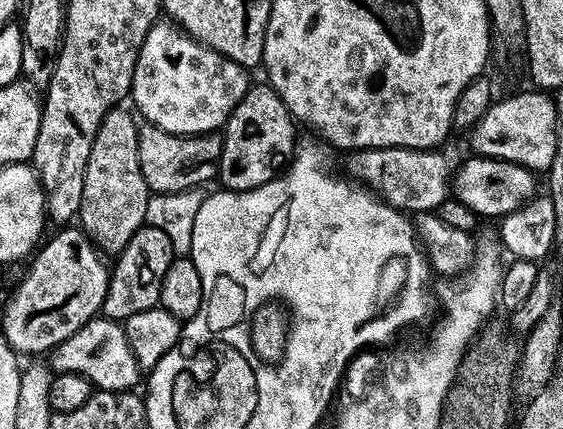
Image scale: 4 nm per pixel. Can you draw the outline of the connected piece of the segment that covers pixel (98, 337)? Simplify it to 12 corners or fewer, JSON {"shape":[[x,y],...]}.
{"shape":[[85,322],[50,359],[101,392],[131,392],[142,373],[123,323]]}

